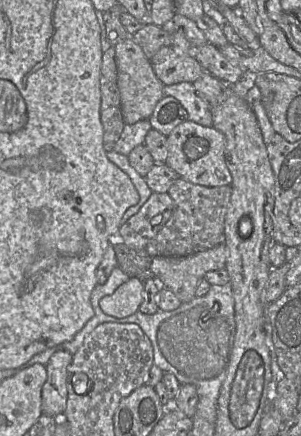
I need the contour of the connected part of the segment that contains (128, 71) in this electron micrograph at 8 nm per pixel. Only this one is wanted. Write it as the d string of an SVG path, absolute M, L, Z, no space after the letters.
M132 37L115 46L121 110L126 124L149 119L158 101L164 96L164 84L157 77L151 61Z

